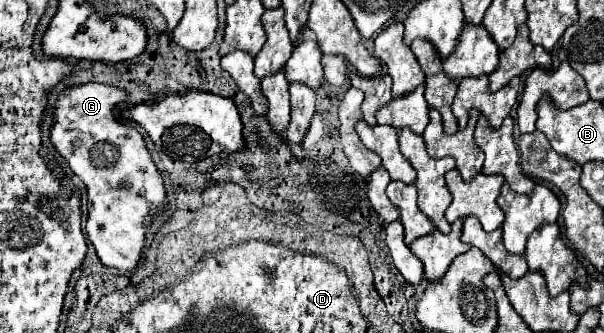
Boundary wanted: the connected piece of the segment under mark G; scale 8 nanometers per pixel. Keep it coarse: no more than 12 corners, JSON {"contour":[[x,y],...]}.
{"contour":[[68,86],[50,140],[88,188],[86,234],[132,270],[166,190],[124,90]]}

